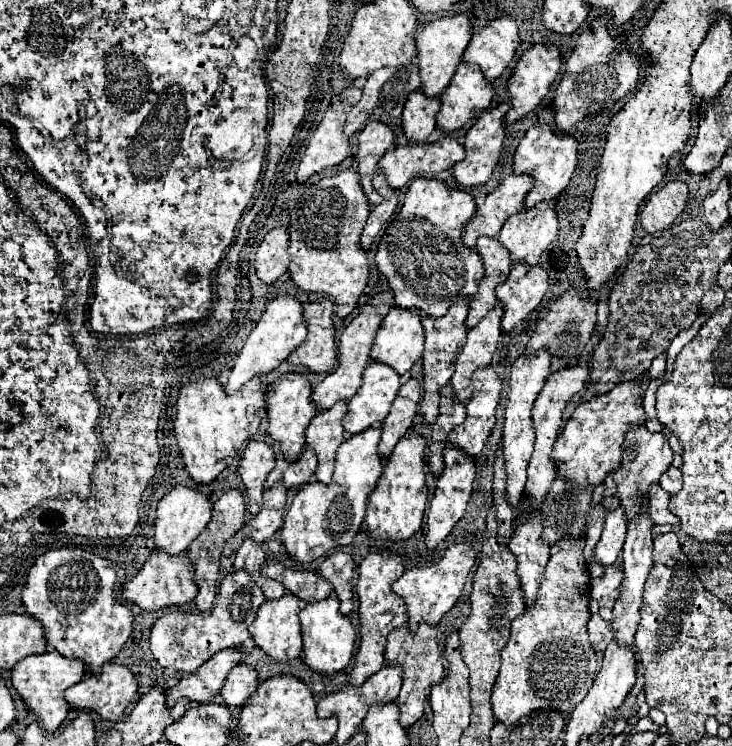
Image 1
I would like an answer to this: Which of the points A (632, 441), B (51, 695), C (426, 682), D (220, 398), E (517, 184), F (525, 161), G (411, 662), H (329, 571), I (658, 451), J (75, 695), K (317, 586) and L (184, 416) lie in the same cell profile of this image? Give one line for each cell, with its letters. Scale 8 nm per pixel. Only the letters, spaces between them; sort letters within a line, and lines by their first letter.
A I
B
C G
D L
E
F
H
J
K

